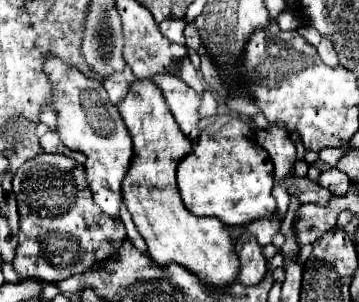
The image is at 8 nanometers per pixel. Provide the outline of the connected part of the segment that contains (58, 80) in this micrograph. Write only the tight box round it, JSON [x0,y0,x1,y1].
[44,57,132,219]

